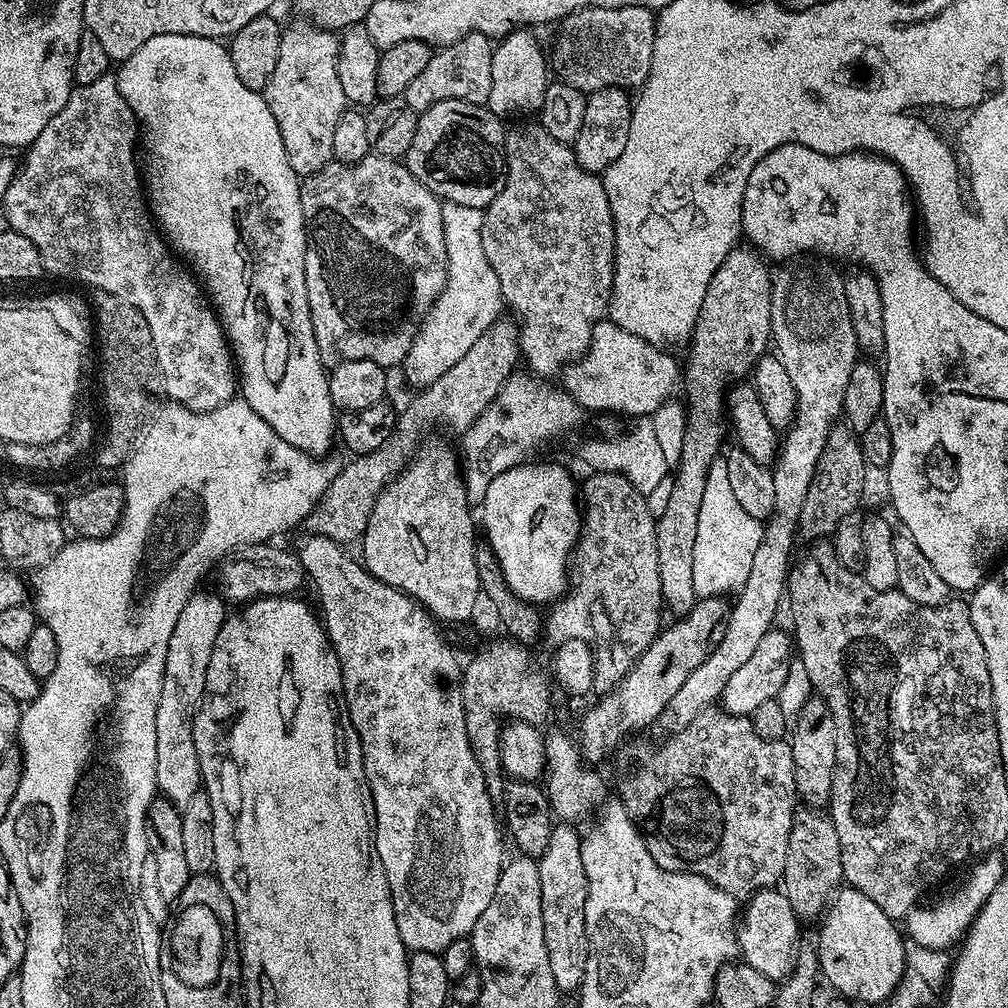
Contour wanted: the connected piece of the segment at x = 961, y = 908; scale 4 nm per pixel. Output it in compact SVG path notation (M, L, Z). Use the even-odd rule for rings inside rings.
M989 854L977 859L971 868L972 873L969 874L968 881L957 892L950 893L945 900L940 900L937 904L930 905L929 908L917 906L908 913L906 917L907 935L912 940L921 943L924 947L948 950L951 949L951 944L959 945L968 935L968 929L976 921L976 915L980 913L982 906L990 898L990 894L994 894L998 882L1006 874L1004 860L1000 854Z

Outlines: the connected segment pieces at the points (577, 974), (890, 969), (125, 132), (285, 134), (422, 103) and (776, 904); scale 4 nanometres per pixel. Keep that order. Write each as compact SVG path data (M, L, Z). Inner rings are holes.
M560 822L553 827L550 842L544 853L538 857L540 866L540 897L542 898L542 926L546 934L546 954L550 954L550 971L554 973L554 982L561 993L575 993L579 989L588 957L588 939L586 938L586 922L584 921L584 907L586 906L586 890L588 879L586 870L582 870L582 836L575 832L573 825Z
M841 887L836 895L832 897L828 911L824 913L819 921L820 936L815 937L817 944L817 957L820 960L819 975L833 988L833 993L839 994L849 1002L861 1000L864 1004L883 1005L894 994L899 986L900 979L906 971L904 963L904 942L905 937L900 936L897 921L892 920L882 909L866 894L862 894L857 888Z
M109 74L102 78L98 78L98 82L79 85L79 87L73 91L72 97L66 102L66 106L62 106L62 110L58 110L58 114L54 114L54 118L50 118L50 122L46 122L46 130L42 130L42 134L38 134L38 138L33 144L27 145L26 153L27 152L28 157L25 158L24 164L22 160L22 167L19 169L18 174L13 178L13 181L10 182L9 189L6 190L6 194L2 199L2 205L4 205L4 216L8 219L7 227L18 234L26 234L26 238L30 238L30 242L34 242L34 246L38 246L38 252L42 254L45 273L47 273L49 277L52 275L61 276L64 280L77 280L76 284L80 286L83 286L87 281L91 281L92 284L103 285L103 288L107 288L108 291L115 292L116 296L121 296L123 297L123 300L129 301L131 304L136 304L136 308L144 308L144 316L148 316L148 324L152 324L152 336L156 336L156 348L160 348L160 361L158 362L158 366L160 367L161 377L165 382L165 394L168 396L169 400L181 404L184 408L189 408L192 412L209 412L218 406L222 406L227 400L233 399L238 392L238 372L234 367L234 357L232 355L228 338L224 334L224 329L215 311L210 307L209 301L206 299L205 293L202 291L197 277L193 275L193 273L189 271L189 269L185 267L185 265L174 255L173 249L169 247L163 235L158 231L157 225L152 219L152 213L148 211L148 201L146 199L146 193L142 187L142 172L138 167L138 125L136 122L136 115L134 115L130 110L126 98L122 98L122 94L116 85L115 75Z
M304 27L308 28L283 29L278 50L278 66L274 66L270 82L262 89L264 101L270 106L270 114L274 114L274 122L278 122L278 134L282 134L282 146L286 146L286 158L290 158L294 174L301 178L318 174L318 170L333 163L334 126L338 126L338 118L342 118L346 110L342 82L338 82L340 36L326 28Z
M477 32L466 34L466 38L453 44L437 47L430 62L426 62L422 74L418 74L418 78L414 78L410 86L406 86L402 99L418 114L443 100L461 100L471 104L487 105L490 98L493 49L493 41Z
M766 888L763 892L754 892L747 897L745 906L738 916L736 942L743 963L754 966L758 974L777 982L787 979L795 966L798 941L801 939L801 921L796 919L790 902L783 891Z

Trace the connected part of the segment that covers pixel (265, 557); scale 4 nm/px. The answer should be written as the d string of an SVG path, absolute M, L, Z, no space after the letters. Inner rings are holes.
M275 543L243 544L234 548L223 560L219 561L216 572L216 584L219 595L225 601L233 600L236 606L250 600L258 600L261 596L292 596L306 581L306 573L302 562L295 551L287 552L284 548L275 548Z

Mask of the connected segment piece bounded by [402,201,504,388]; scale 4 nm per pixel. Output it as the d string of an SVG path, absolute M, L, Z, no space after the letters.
M448 201L441 208L446 237L447 280L439 298L420 324L419 334L402 365L402 371L414 388L428 387L446 374L499 319L504 308L498 276L482 248L483 209Z

